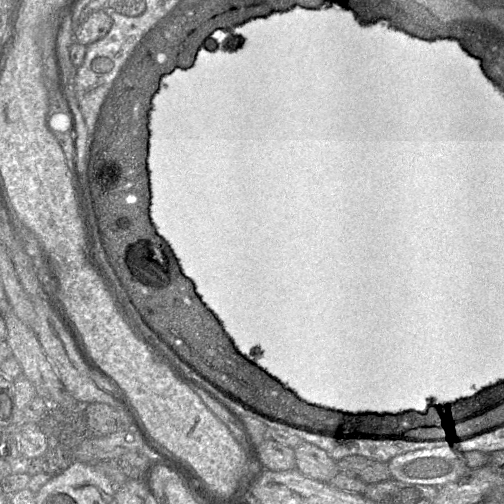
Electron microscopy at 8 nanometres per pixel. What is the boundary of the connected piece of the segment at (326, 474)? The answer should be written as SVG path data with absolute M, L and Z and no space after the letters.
M304 441L294 448L295 468L314 480L329 483L339 472L337 462L317 446Z

